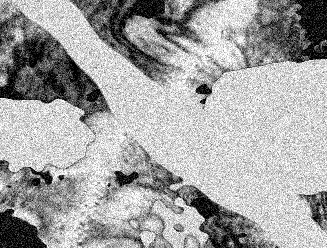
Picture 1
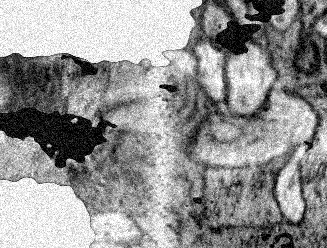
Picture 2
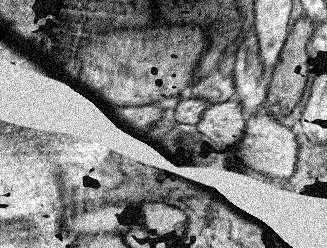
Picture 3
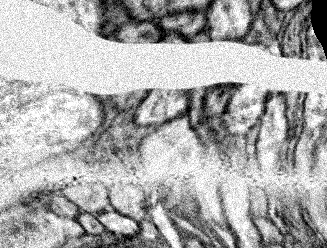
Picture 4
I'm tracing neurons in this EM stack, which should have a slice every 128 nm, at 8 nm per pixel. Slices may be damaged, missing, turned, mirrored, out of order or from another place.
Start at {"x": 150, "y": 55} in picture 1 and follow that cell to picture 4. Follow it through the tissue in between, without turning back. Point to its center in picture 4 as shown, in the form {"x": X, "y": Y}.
{"x": 164, "y": 104}

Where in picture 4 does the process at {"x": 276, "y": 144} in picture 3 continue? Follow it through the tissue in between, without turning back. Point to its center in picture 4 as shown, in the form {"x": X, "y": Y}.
{"x": 243, "y": 112}

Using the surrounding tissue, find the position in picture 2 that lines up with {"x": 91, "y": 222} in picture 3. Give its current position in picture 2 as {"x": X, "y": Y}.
{"x": 117, "y": 232}

